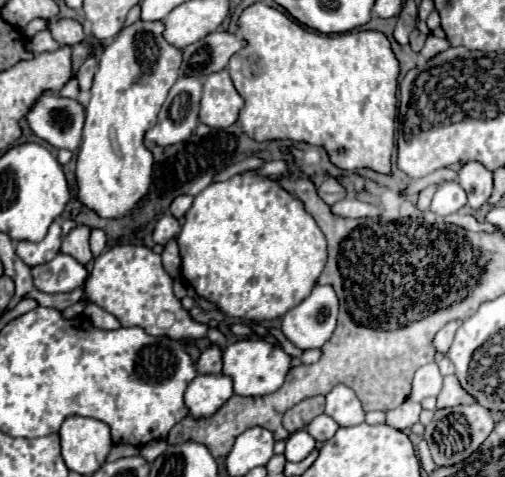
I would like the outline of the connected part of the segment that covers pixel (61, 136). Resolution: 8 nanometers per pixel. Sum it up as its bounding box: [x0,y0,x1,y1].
[26,92,84,152]

